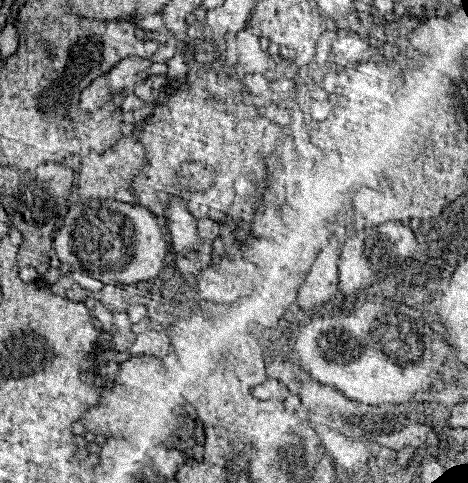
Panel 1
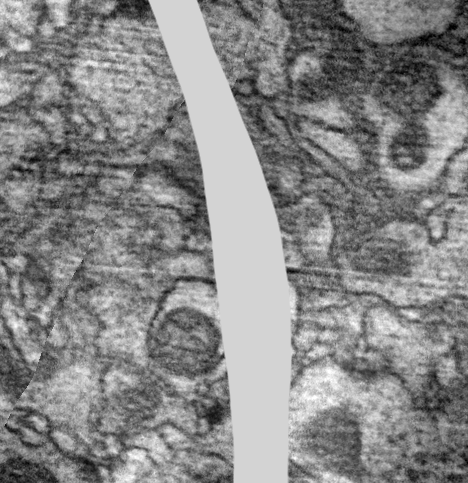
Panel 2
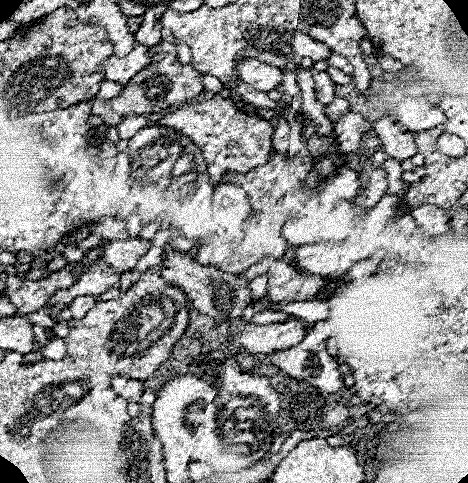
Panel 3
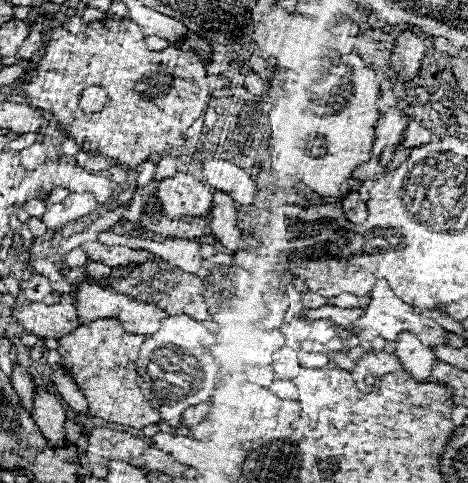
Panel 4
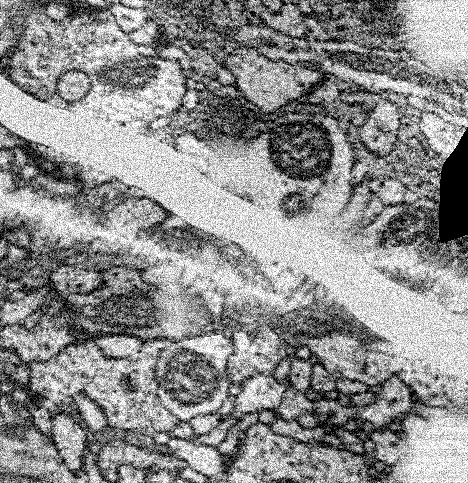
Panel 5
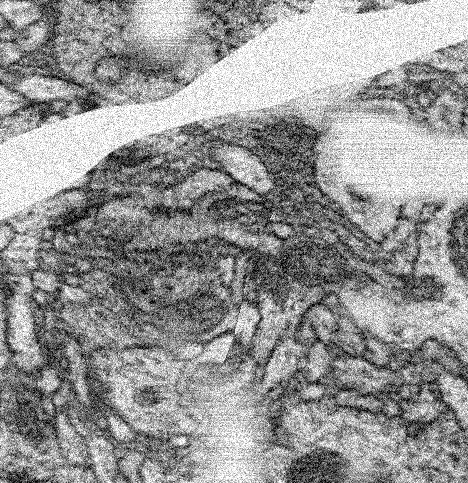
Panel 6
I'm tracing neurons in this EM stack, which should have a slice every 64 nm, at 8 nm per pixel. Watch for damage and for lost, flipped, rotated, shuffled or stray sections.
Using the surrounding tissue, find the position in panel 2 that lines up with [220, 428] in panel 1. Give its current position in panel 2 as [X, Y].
[459, 281]

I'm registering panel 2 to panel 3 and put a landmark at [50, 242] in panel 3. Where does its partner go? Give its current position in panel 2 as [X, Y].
[388, 382]

